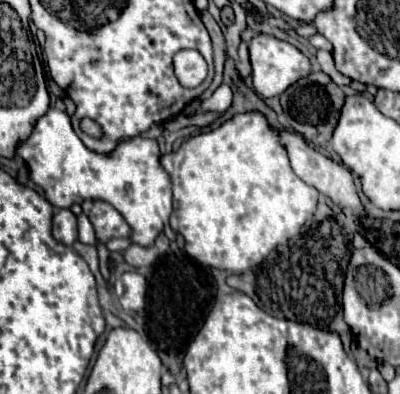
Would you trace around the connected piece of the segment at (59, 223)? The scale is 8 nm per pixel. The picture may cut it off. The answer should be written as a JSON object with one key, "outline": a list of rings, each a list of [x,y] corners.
{"outline":[[[49,109],[47,115],[43,115],[43,119],[39,119],[39,123],[35,125],[31,137],[25,143],[21,143],[21,147],[17,149],[17,155],[27,163],[31,181],[35,185],[39,185],[45,191],[45,199],[53,207],[57,207],[57,211],[53,215],[53,237],[59,243],[63,243],[63,245],[73,245],[73,241],[77,239],[77,219],[69,211],[69,207],[75,205],[75,203],[83,203],[87,199],[107,201],[109,205],[113,205],[125,217],[125,221],[133,229],[133,235],[127,237],[127,239],[111,239],[111,241],[107,241],[107,249],[109,251],[125,251],[131,243],[141,245],[141,247],[151,247],[155,243],[155,239],[161,235],[163,227],[169,223],[169,215],[173,211],[171,181],[169,181],[169,175],[159,165],[159,155],[161,153],[159,153],[159,145],[157,145],[155,139],[133,137],[131,141],[119,143],[109,153],[97,153],[97,151],[93,151],[93,149],[83,145],[83,141],[73,131],[71,119],[69,119],[67,113],[63,113],[59,109]]]}

